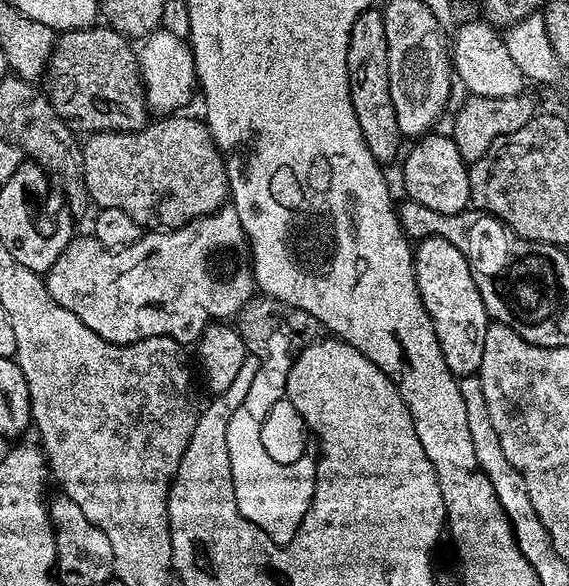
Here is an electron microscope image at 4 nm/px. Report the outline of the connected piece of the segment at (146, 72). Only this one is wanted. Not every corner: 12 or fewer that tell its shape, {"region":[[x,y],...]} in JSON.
{"region":[[158,28],[137,50],[150,113],[195,98],[193,51]]}

